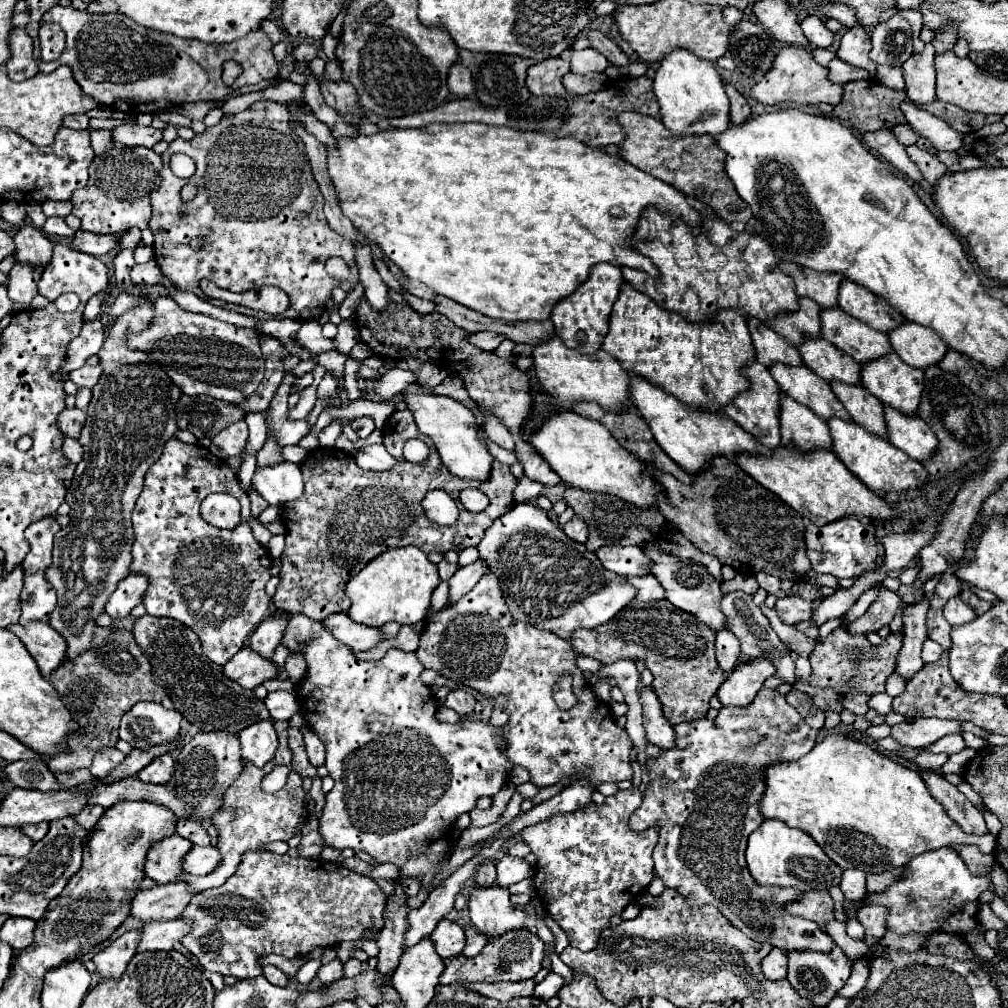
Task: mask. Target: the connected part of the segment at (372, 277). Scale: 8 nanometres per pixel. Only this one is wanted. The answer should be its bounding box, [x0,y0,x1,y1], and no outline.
[355,245,389,311]

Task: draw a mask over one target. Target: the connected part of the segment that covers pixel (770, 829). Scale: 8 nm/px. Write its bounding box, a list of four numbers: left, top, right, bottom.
[745,819,839,891]

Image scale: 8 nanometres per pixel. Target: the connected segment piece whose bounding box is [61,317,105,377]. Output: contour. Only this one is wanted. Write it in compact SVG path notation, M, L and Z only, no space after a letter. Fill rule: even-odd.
M99 317L91 323L85 323L79 337L69 343L61 377L67 377L69 371L83 367L87 357L99 353L99 349L103 347L103 341L105 341L105 329L103 329Z

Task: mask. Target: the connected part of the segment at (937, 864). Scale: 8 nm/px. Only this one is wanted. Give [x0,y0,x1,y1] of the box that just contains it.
[873,847,989,933]

